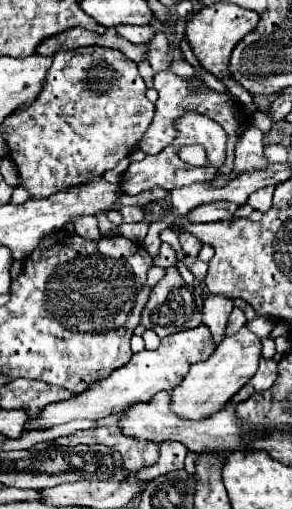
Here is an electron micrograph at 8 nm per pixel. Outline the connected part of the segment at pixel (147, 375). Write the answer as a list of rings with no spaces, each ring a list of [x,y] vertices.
[[[200,324],[194,330],[186,330],[186,332],[178,332],[174,336],[162,338],[158,350],[154,350],[154,352],[144,350],[144,352],[134,354],[130,358],[130,364],[124,364],[122,368],[118,368],[118,372],[112,372],[106,380],[100,380],[98,384],[90,386],[86,392],[78,394],[76,398],[48,404],[44,408],[44,412],[40,414],[40,418],[32,422],[32,426],[34,428],[52,428],[56,424],[64,424],[64,422],[70,422],[76,418],[98,420],[98,418],[106,418],[108,414],[114,414],[114,412],[124,412],[132,404],[146,402],[162,390],[170,392],[174,386],[178,386],[182,382],[190,364],[206,360],[212,352],[214,352],[212,334],[204,324]]]

